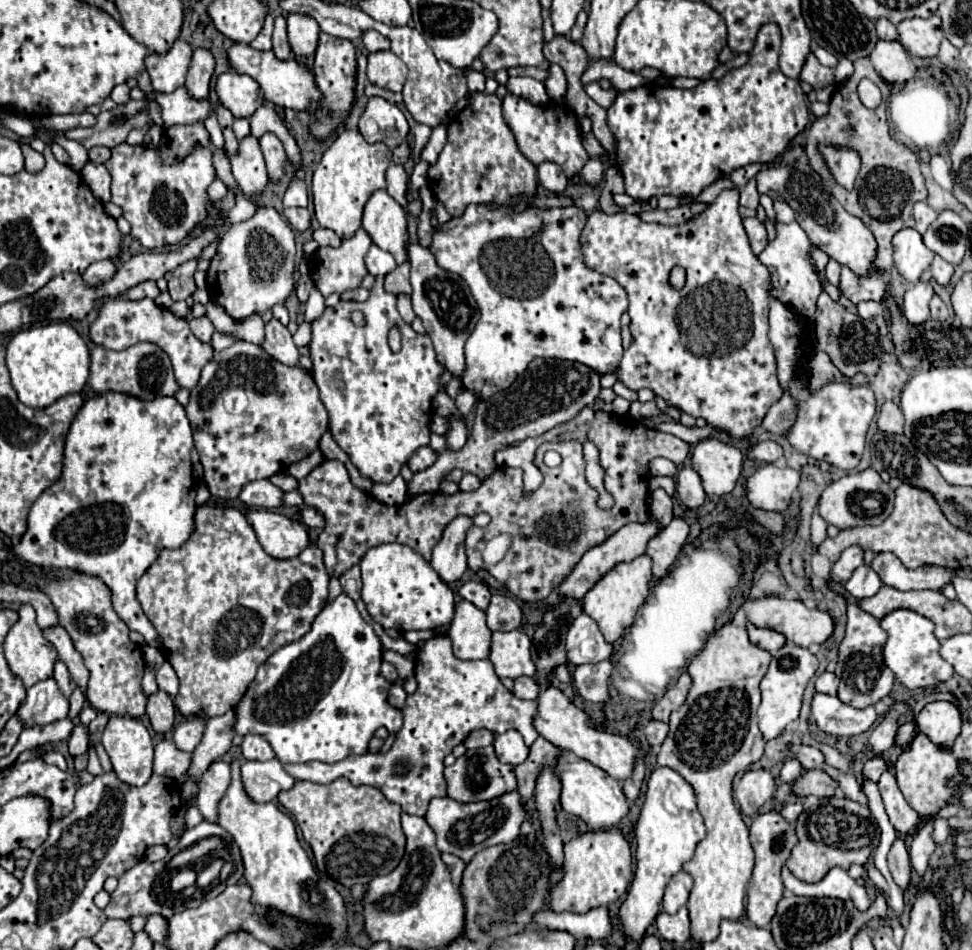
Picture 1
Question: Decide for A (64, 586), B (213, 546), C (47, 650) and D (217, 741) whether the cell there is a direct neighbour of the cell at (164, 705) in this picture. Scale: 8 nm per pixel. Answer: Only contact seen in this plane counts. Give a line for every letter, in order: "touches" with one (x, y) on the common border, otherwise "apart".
A: touches (145, 704)
B: touches (174, 706)
C: apart
D: apart

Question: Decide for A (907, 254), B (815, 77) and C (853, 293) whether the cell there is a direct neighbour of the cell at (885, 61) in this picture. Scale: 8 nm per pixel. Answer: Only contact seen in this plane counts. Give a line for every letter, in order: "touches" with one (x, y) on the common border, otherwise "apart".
A: apart
B: apart
C: touches (878, 73)

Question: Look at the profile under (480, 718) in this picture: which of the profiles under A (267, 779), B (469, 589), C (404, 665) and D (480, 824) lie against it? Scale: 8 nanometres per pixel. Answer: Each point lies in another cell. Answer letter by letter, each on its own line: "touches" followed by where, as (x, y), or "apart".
A: touches (289, 773)
B: apart
C: touches (414, 664)
D: touches (430, 801)

